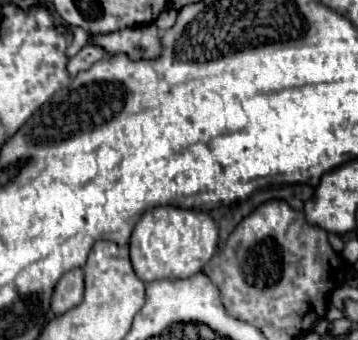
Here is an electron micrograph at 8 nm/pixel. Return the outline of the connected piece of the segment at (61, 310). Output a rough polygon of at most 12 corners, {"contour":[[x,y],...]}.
{"contour":[[69,270],[53,290],[51,310],[65,314],[83,294],[83,270]]}

